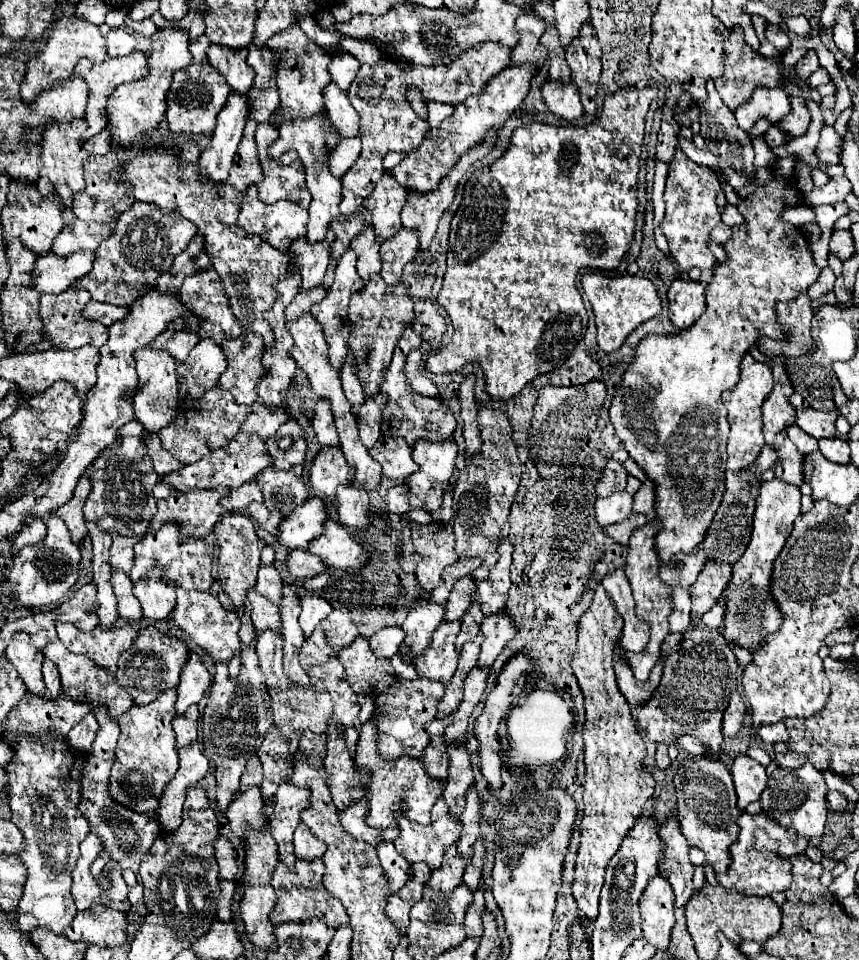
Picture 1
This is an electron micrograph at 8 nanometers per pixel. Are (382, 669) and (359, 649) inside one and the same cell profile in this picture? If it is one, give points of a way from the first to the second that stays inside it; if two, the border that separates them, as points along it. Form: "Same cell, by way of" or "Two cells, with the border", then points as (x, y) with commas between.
Same cell, by way of (377, 666)

